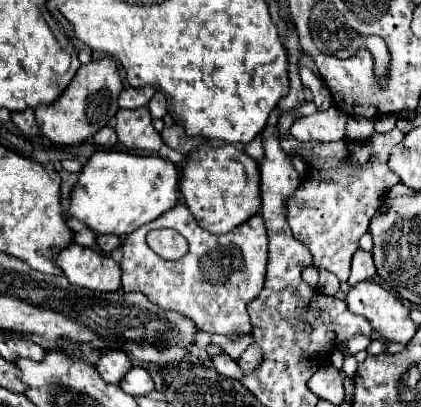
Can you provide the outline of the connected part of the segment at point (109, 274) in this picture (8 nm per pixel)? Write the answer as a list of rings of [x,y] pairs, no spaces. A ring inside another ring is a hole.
[[[77,244],[63,248],[57,256],[57,266],[75,286],[95,292],[115,292],[121,288],[119,264],[111,256],[95,252],[91,248]]]

